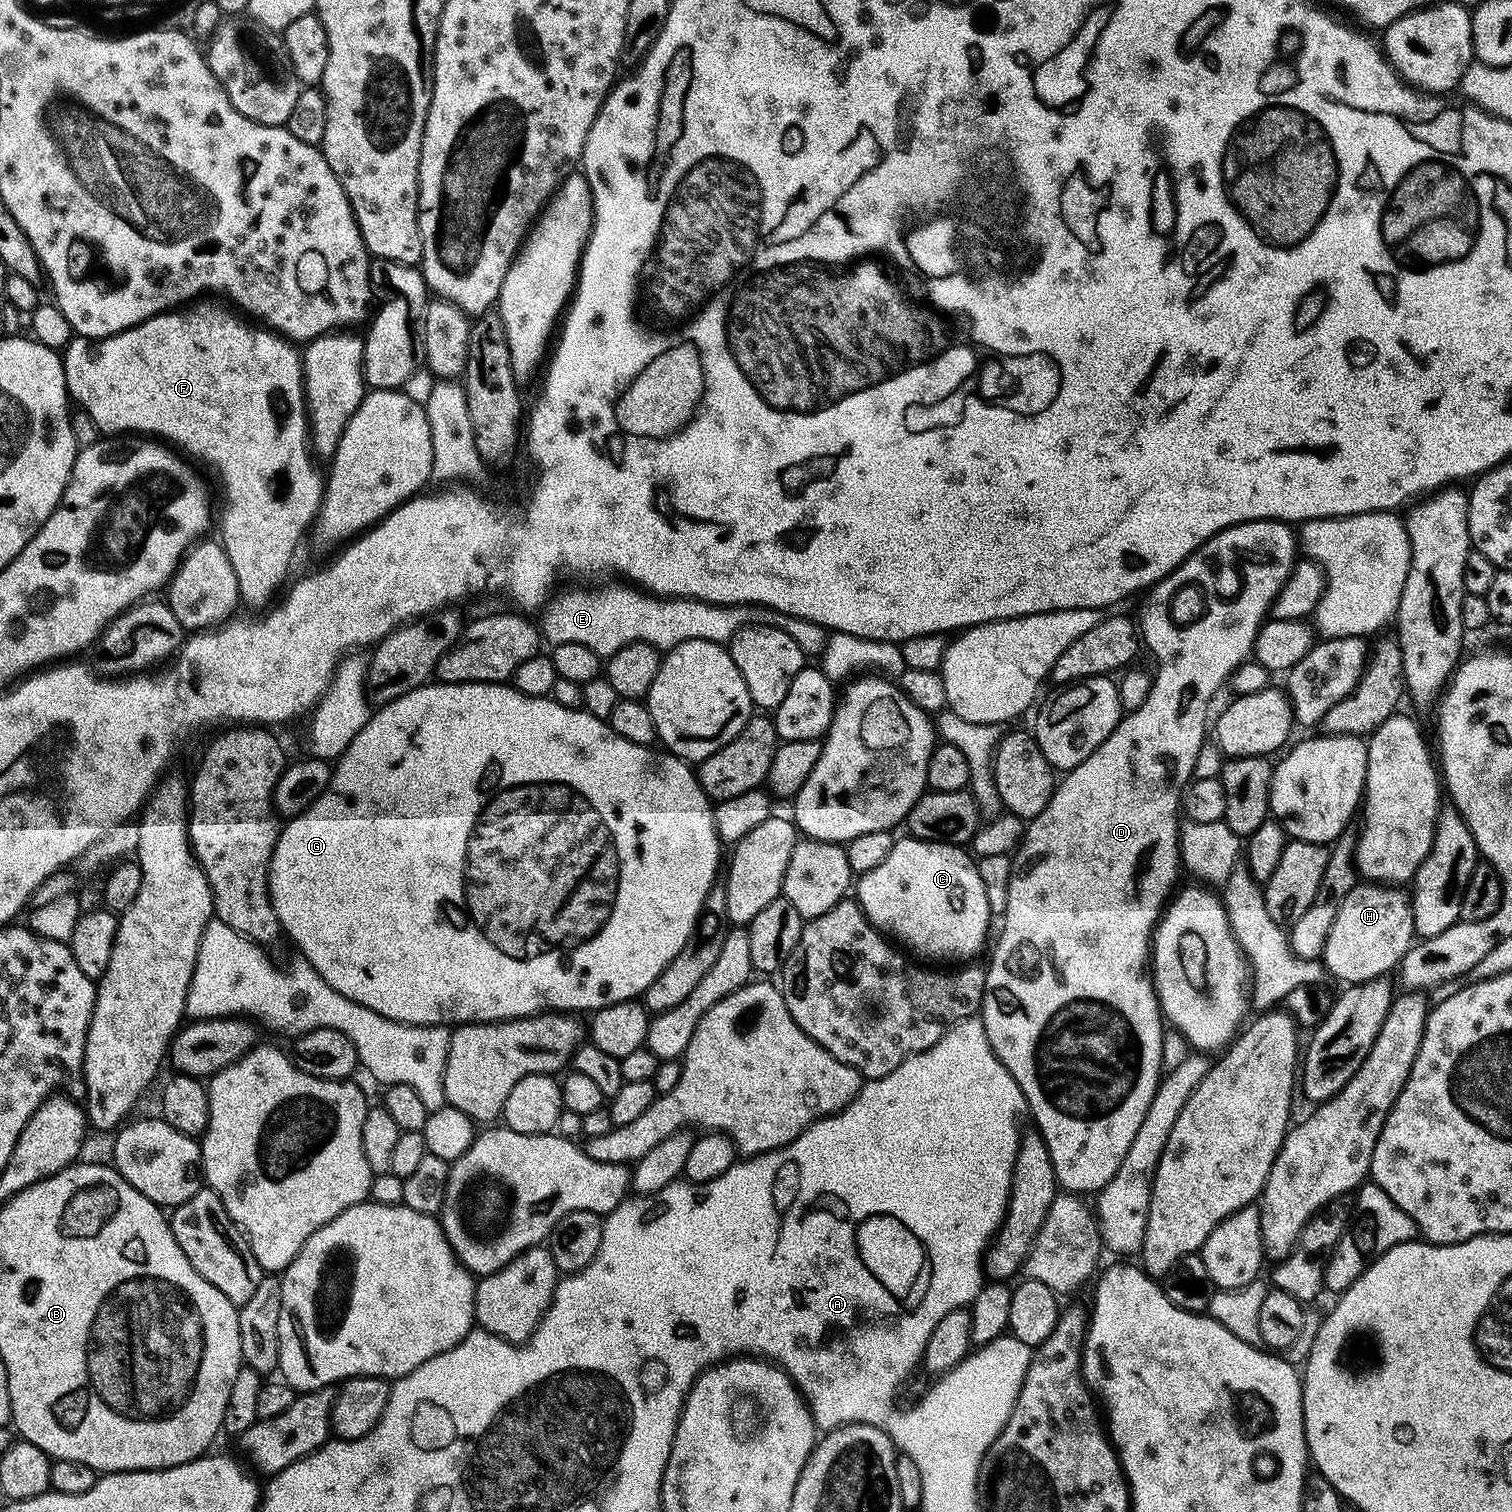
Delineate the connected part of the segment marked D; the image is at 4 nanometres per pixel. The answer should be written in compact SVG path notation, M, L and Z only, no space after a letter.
M1252 520L1249 524L1235 524L1232 528L1228 528L1225 532L1220 532L1216 536L1211 536L1209 540L1188 557L1184 563L1179 564L1169 576L1159 580L1153 584L1151 588L1147 589L1146 595L1143 597L1144 605L1140 608L1140 620L1138 619L1138 628L1142 633L1142 644L1145 649L1156 655L1156 660L1160 663L1160 669L1154 672L1154 679L1152 681L1152 689L1148 692L1146 702L1142 702L1142 706L1131 709L1121 719L1120 723L1116 725L1114 731L1102 742L1102 746L1098 750L1094 750L1094 754L1090 754L1090 758L1086 758L1077 768L1071 769L1067 773L1068 776L1064 781L1055 785L1053 794L1048 800L1047 806L1042 810L1042 814L1038 814L1027 825L1024 833L1023 841L1020 844L1018 851L1015 853L1016 858L1016 873L1008 880L1008 897L1004 900L1004 925L1000 928L1000 937L996 940L996 945L992 948L992 961L986 964L986 986L984 987L984 1002L982 1005L982 1019L984 1022L984 1033L990 1042L990 1046L994 1050L994 1054L1002 1062L1002 1066L1006 1066L1006 1070L1010 1070L1010 1074L1014 1078L1014 1082L1018 1082L1018 1086L1024 1095L1024 1102L1027 1111L1032 1112L1032 1116L1036 1119L1034 1124L1035 1131L1039 1132L1040 1136L1046 1142L1046 1146L1050 1150L1050 1158L1054 1162L1054 1174L1056 1175L1056 1183L1065 1193L1068 1194L1084 1194L1080 1192L1090 1192L1096 1194L1102 1188L1106 1187L1107 1183L1114 1178L1116 1171L1122 1166L1123 1158L1126 1152L1130 1150L1130 1144L1134 1140L1134 1136L1138 1134L1138 1128L1142 1124L1142 1120L1146 1118L1147 1108L1151 1104L1151 1100L1156 1094L1156 1089L1159 1087L1162 1079L1161 1064L1163 1052L1163 1038L1166 1031L1166 1025L1160 1021L1162 1009L1159 999L1156 995L1156 990L1152 982L1152 977L1149 972L1150 964L1150 945L1152 942L1152 933L1156 930L1156 923L1159 922L1161 915L1169 903L1170 897L1173 895L1174 889L1177 887L1176 879L1182 873L1182 863L1180 855L1180 829L1178 827L1178 819L1176 820L1176 811L1179 813L1182 808L1182 793L1185 791L1186 785L1193 779L1194 773L1192 771L1196 768L1196 759L1200 756L1200 747L1204 744L1204 727L1209 727L1210 716L1208 720L1208 703L1212 700L1212 695L1223 686L1228 680L1228 675L1243 662L1244 659L1253 655L1256 646L1256 635L1260 629L1260 625L1264 623L1266 617L1269 615L1270 609L1273 605L1273 600L1282 590L1284 584L1287 582L1290 575L1292 575L1293 568L1298 563L1298 555L1296 556L1296 548L1298 552L1298 536L1295 531L1291 532L1287 523L1279 520Z

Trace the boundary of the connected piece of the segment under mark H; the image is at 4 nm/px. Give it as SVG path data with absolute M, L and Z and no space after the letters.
M1357 882L1341 902L1337 916L1330 926L1329 936L1326 938L1323 949L1322 963L1327 975L1337 976L1345 980L1345 985L1366 984L1369 980L1379 980L1387 977L1388 971L1395 969L1403 960L1404 955L1414 943L1416 927L1412 917L1412 902L1407 895L1400 893L1401 889L1396 886L1385 886L1375 882Z

